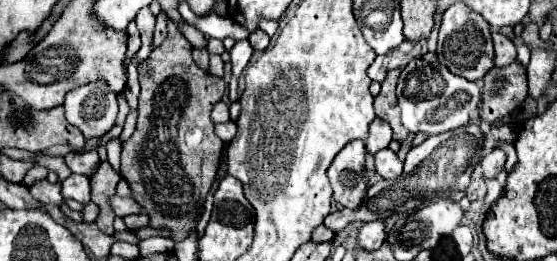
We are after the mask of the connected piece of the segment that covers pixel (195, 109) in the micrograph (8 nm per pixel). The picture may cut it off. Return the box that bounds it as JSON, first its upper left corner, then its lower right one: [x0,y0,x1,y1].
[121,19,225,243]

